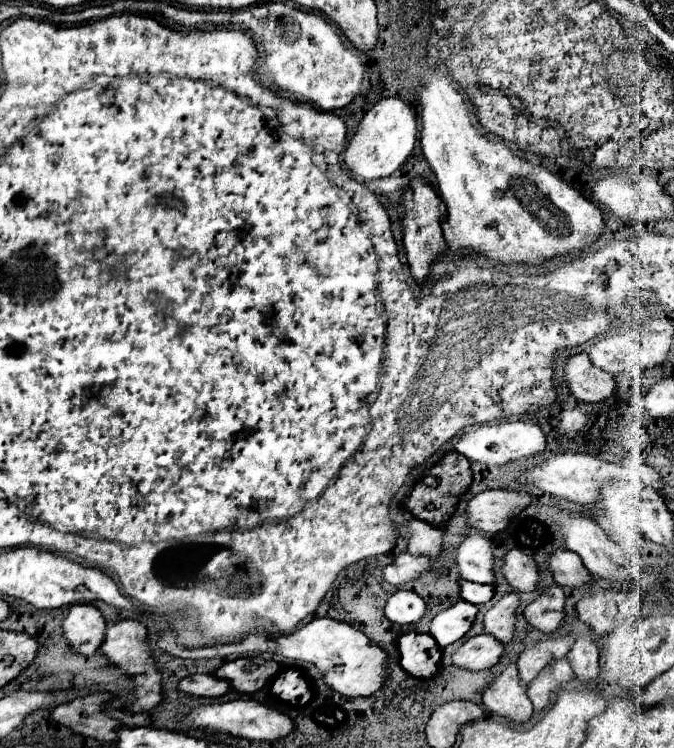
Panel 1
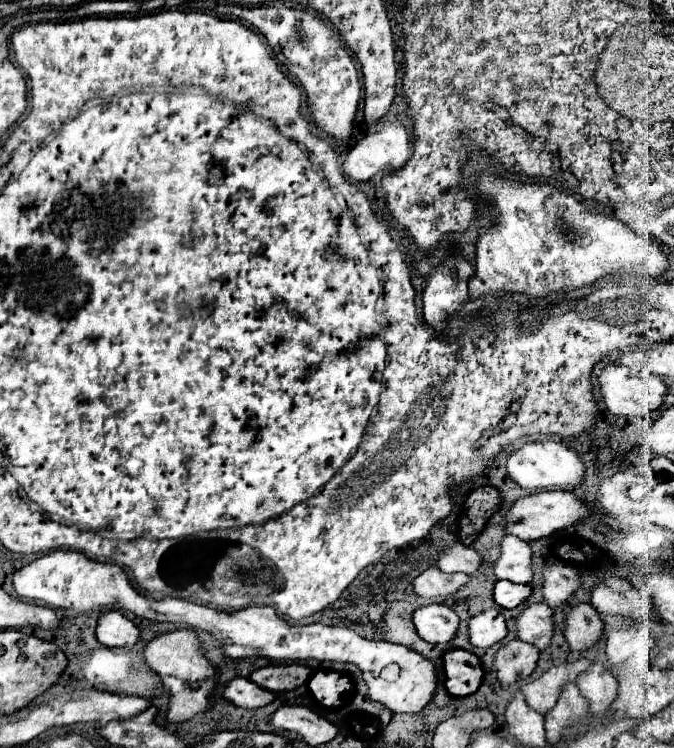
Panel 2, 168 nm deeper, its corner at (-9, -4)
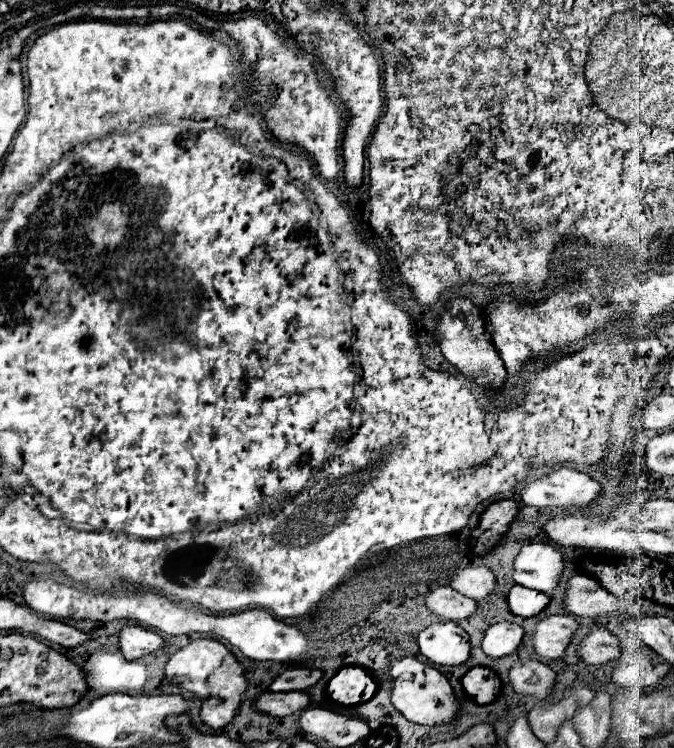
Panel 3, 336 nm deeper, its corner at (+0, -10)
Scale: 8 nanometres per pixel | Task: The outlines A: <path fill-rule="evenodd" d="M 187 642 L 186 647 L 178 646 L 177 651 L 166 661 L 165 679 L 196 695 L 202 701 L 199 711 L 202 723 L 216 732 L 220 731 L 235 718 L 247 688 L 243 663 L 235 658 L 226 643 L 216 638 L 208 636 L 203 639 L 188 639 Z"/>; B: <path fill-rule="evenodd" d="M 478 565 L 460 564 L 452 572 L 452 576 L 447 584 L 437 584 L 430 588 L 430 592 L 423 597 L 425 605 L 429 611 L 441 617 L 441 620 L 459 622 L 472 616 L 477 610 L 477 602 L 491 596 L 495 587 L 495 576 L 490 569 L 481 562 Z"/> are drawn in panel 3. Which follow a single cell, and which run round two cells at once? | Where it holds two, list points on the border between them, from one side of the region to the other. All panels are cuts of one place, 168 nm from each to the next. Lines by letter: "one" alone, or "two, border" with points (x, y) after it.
A: one
B: two, border (447, 583), (462, 594), (476, 602)

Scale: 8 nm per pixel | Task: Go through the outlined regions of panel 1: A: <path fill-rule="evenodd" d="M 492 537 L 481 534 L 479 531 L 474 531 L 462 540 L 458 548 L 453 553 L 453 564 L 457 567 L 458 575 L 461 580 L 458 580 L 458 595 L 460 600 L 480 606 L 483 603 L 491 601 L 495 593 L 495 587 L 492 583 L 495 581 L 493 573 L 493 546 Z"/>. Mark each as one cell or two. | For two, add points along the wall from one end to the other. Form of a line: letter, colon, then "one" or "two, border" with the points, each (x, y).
A: two, border (461, 580), (465, 579), (476, 583), (491, 584)

